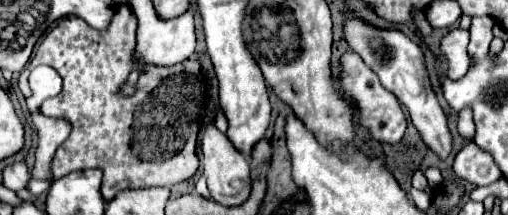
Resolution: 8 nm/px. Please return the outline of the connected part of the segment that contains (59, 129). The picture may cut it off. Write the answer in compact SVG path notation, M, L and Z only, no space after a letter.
M30 96L26 99L32 122L38 132L38 145L35 149L35 165L31 171L33 177L51 181L51 161L55 149L69 137L71 125L63 119L42 116L41 99Z

